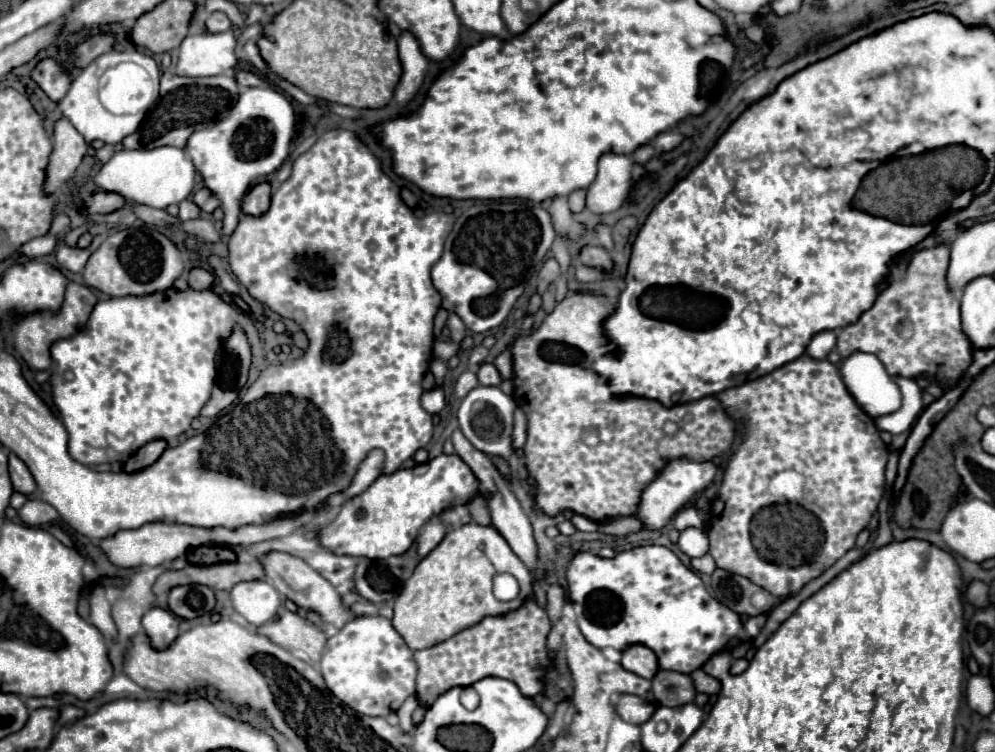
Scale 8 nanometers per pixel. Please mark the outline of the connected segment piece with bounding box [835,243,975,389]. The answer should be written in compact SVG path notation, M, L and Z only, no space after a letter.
M939 243L933 247L923 247L919 251L913 251L907 259L903 275L899 275L897 269L889 269L889 273L885 275L885 287L877 293L873 307L863 311L855 323L839 329L835 349L841 355L841 359L851 357L853 353L871 353L885 365L887 373L893 377L895 375L909 379L925 377L943 389L953 389L969 371L975 349L971 339L965 335L961 327L959 293L951 289L947 283L949 255L951 255L949 245Z

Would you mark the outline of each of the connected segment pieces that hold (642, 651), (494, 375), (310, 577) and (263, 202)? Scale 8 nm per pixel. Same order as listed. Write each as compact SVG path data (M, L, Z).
M631 645L631 647L623 649L621 665L623 665L623 669L627 669L639 677L645 677L645 679L653 679L653 675L659 671L655 653L645 645Z
M481 363L477 369L477 377L481 385L499 385L501 383L501 375L495 369L495 365L491 363Z
M269 551L265 553L261 559L259 559L261 567L263 567L263 573L265 573L265 579L271 581L277 591L291 599L293 603L297 603L299 607L303 607L305 611L317 611L321 613L323 621L335 625L337 629L343 627L353 615L347 611L347 607L343 605L341 597L337 595L337 591L333 589L333 585L323 579L315 569L311 569L301 557L295 557L295 555L289 555L289 553L283 553L283 551Z
M259 183L255 185L243 201L243 213L253 215L253 217L261 217L267 209L269 209L269 199L271 199L271 187L269 183Z

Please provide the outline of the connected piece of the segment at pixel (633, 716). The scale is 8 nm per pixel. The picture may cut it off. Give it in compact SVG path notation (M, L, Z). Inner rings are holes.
M621 695L617 703L617 713L627 723L643 725L655 713L655 705L637 695Z

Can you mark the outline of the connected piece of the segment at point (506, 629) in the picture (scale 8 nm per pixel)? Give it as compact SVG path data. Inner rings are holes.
M527 597L519 609L485 617L477 625L429 647L427 653L415 653L413 657L419 667L417 697L421 705L429 707L447 689L471 685L487 675L513 681L525 697L535 697L541 691L543 669L551 663L545 647L549 629L551 621L547 613L537 605L535 597Z

